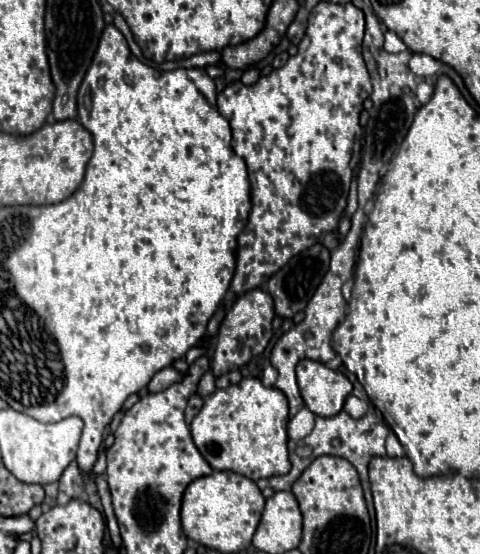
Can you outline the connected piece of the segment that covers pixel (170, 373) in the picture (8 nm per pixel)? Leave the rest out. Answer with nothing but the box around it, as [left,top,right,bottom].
[148,366,184,392]

